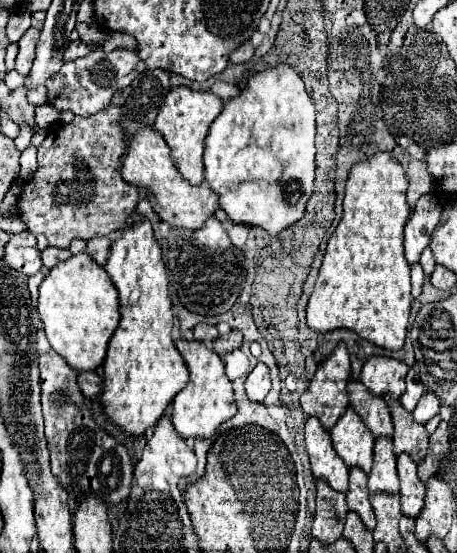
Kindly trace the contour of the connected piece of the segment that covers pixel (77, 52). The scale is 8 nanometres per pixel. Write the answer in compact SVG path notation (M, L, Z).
M73 41L73 43L67 45L63 59L65 59L65 63L67 63L67 61L71 61L71 59L79 59L79 57L89 55L89 53L95 51L95 49L97 49L97 47L93 47L93 45L85 45L83 41Z

